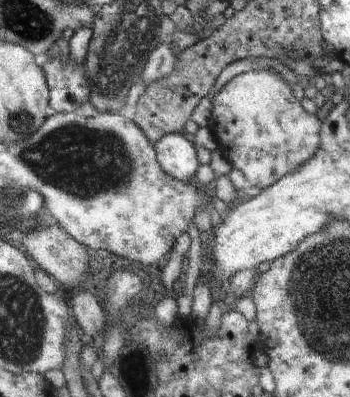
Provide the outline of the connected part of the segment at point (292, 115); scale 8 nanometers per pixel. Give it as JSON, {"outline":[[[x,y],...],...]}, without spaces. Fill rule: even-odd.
{"outline":[[[269,70],[250,71],[237,74],[232,77],[214,96],[210,97],[211,101],[211,116],[208,118],[207,127],[211,130],[214,135],[216,142],[218,143],[218,150],[222,153],[225,159],[232,163],[233,168],[242,171],[247,179],[248,186],[255,185],[261,190],[263,188],[273,186],[278,179],[285,177],[290,174],[293,170],[299,169],[301,165],[309,161],[317,151],[319,145],[321,145],[321,136],[319,130],[321,130],[322,123],[317,119],[315,114],[310,114],[303,109],[303,106],[299,102],[299,99],[295,98],[295,91],[291,90],[291,86],[279,77],[275,72]]]}

